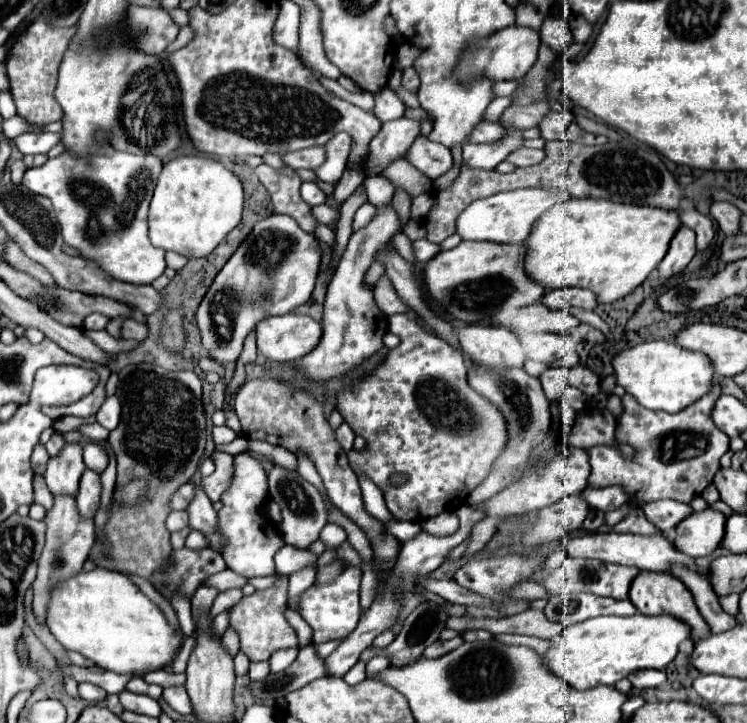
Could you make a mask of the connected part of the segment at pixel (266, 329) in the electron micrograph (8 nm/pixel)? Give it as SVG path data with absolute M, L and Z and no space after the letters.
M286 313L256 325L256 343L268 361L290 363L308 355L322 339L322 325L308 315Z

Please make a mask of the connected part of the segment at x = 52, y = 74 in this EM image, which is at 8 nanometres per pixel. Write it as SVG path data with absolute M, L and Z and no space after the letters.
M40 15L22 35L16 37L12 47L8 49L6 69L10 79L10 93L14 97L18 113L26 117L30 123L46 125L46 123L62 119L62 107L58 105L54 97L54 89L58 83L58 69L60 69L62 57L74 33L76 33L76 25L56 27L56 25L50 25L44 15Z

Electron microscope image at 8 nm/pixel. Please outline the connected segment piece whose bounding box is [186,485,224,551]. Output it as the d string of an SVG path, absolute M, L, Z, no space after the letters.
M194 485L194 499L190 501L186 513L188 513L188 519L190 519L190 527L202 531L208 537L210 547L214 551L222 551L224 539L216 533L218 513L212 509L210 499L208 499L208 495L204 493L204 489L200 485Z

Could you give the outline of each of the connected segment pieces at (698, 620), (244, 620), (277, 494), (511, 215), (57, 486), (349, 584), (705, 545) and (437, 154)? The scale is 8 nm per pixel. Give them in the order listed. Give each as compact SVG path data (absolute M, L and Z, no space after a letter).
M642 571L634 579L634 585L630 587L630 601L636 605L636 609L640 613L646 613L650 617L656 617L656 615L672 615L672 617L678 617L682 623L686 623L690 627L690 639L692 639L692 643L698 643L698 641L710 637L710 627L702 619L702 615L698 613L698 607L694 603L692 593L686 589L686 585L680 579L676 579L670 573Z
M278 575L274 585L266 590L255 591L250 596L244 596L230 611L230 625L240 635L240 651L244 651L250 661L270 659L272 651L298 647L296 631L288 625L282 615L282 609L287 606L289 576Z
M274 465L268 473L268 493L270 499L276 501L282 509L282 525L280 525L280 535L286 545L298 547L298 549L308 549L310 543L318 539L320 529L326 525L326 507L324 501L318 493L318 489L304 481L298 471Z
M516 189L516 191L490 195L486 199L474 201L470 207L466 207L460 213L460 217L456 219L456 233L464 241L494 241L494 243L508 243L508 245L522 243L528 237L540 213L566 199L570 199L570 195L564 191L554 193L544 189Z
M66 443L56 457L48 459L44 479L52 495L70 493L76 495L78 481L84 473L86 465L82 461L82 445L80 443Z
M348 567L334 581L324 583L324 585L312 585L300 595L298 613L314 631L312 643L344 639L356 629L358 619L360 619L360 603L358 603L360 601L358 597L360 579L362 579L362 571L358 567Z
M706 507L700 513L690 513L690 517L682 519L674 529L672 545L694 559L710 555L722 541L724 523L726 517L712 507Z
M416 137L416 141L412 143L412 147L406 153L408 161L420 169L424 175L428 175L430 179L438 179L444 173L448 173L454 165L452 159L452 151L446 145L440 143L432 143L426 137Z

